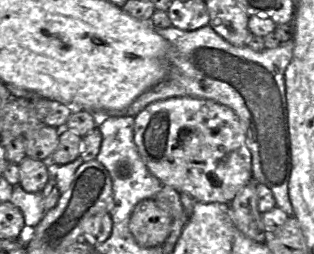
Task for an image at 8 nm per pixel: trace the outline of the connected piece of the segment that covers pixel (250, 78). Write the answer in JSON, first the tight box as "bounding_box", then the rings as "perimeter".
{"bounding_box":[97,25,294,216],"perimeter":[[[211,25],[196,30],[173,26],[157,30],[168,42],[166,78],[124,110],[97,112],[99,119],[109,116],[136,117],[149,104],[172,97],[209,99],[225,105],[237,115],[247,135],[253,179],[268,186],[276,206],[288,216],[293,216],[289,182],[294,169],[294,126],[287,101],[285,71],[293,58],[294,40],[284,41],[272,49],[254,51],[248,46],[233,46]]]}

